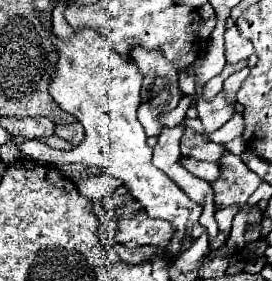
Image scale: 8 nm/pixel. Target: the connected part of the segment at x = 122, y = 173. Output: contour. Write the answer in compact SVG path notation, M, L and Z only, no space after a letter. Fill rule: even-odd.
M84 29L68 41L56 37L54 45L60 53L60 61L50 83L50 95L62 109L78 119L78 123L86 131L86 137L72 151L53 149L30 139L18 145L20 153L44 165L62 167L68 163L80 163L86 167L96 167L98 171L120 179L130 195L138 203L142 203L150 217L172 223L174 235L164 249L164 257L166 261L178 259L180 253L184 253L184 241L196 241L204 233L204 227L198 223L202 207L194 203L164 171L152 165L152 149L146 143L144 127L136 119L136 111L142 101L142 75L138 75L138 69L130 59L122 59L114 51L114 47L110 47L110 43L106 43L106 39L102 39L102 35L98 35L96 31Z

